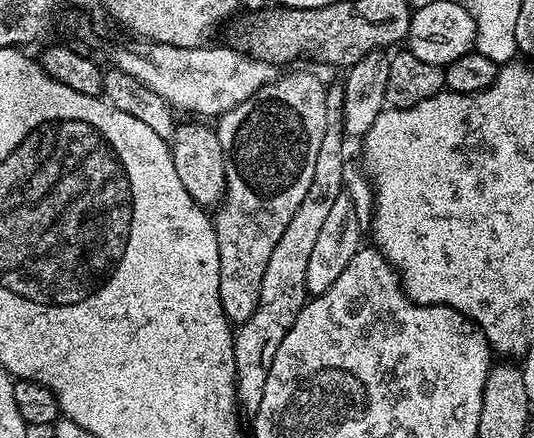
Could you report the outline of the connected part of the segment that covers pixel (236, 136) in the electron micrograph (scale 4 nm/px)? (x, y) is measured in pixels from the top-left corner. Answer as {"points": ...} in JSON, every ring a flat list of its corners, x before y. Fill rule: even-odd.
{"points":[[292,71,289,75,281,74,273,83,267,83,254,97,248,98,242,105,236,105,224,115,219,116,216,124,216,132,219,143,223,149,224,159,224,186,225,194,218,210,214,215,214,226,218,237,218,265,220,266,220,284,218,285,218,297,222,301,222,309,229,323,239,325,246,322,254,309,258,309,258,293,262,293,262,273,266,273,266,265,270,262,270,257,274,254,274,247,282,238,282,233,286,233,286,227,290,225,294,213,298,210,298,205,302,205,302,197,306,197,306,189,310,189,310,180,314,177,314,164,318,161,318,149,322,145,322,137,326,133,326,93,328,87,316,75,311,75,308,71]]}

